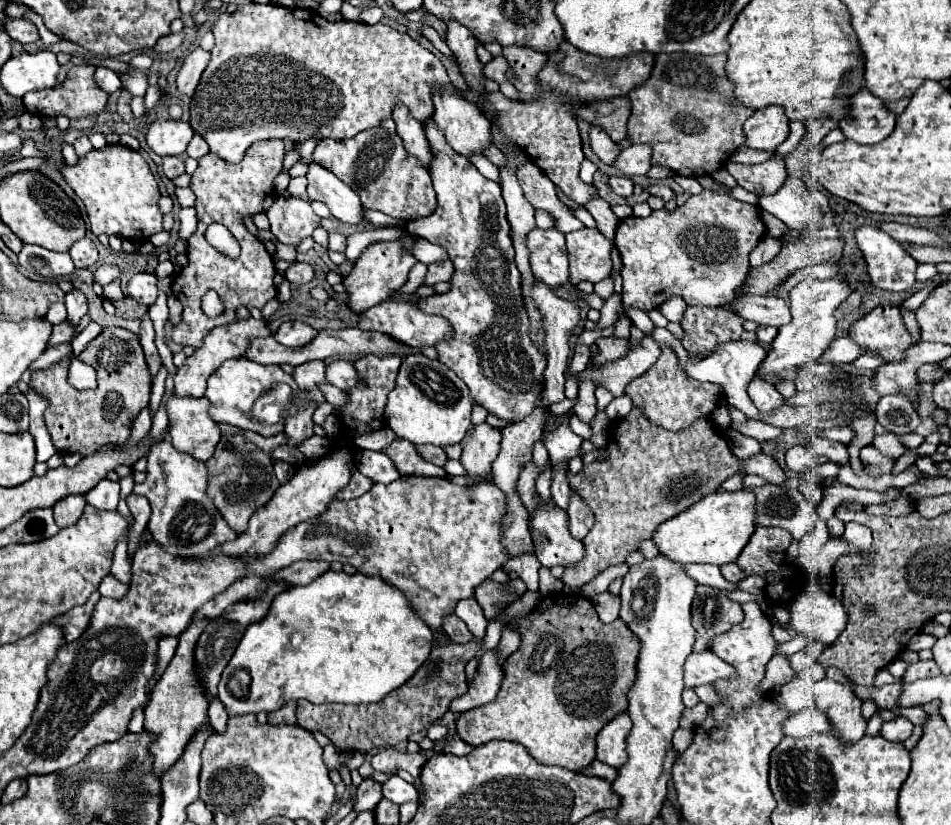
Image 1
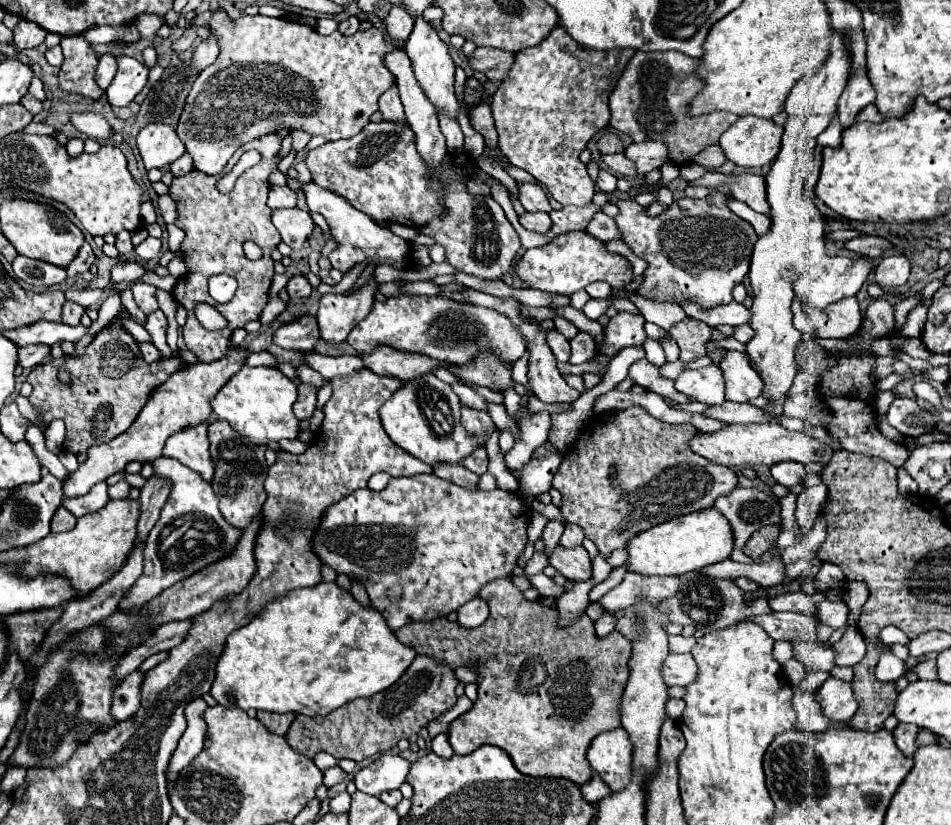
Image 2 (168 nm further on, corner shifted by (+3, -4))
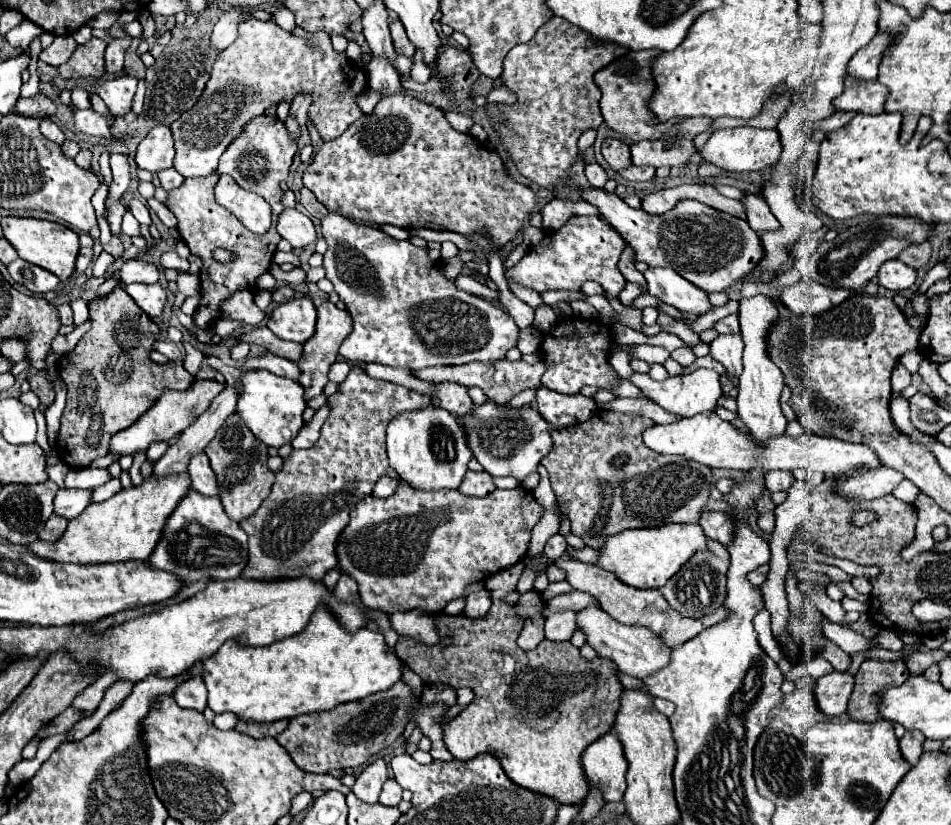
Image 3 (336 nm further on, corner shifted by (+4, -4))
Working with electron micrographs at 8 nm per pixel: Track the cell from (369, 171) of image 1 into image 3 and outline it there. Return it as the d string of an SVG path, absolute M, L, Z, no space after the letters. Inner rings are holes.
M404 89L390 97L396 99L380 101L372 115L362 115L362 119L356 119L344 135L326 141L318 149L314 161L302 175L304 187L310 189L328 211L336 211L354 223L388 223L404 229L426 227L460 235L488 233L488 239L498 247L504 247L514 239L526 215L536 207L534 191L504 175L500 155L486 149L472 135L456 131L442 109L416 99Z

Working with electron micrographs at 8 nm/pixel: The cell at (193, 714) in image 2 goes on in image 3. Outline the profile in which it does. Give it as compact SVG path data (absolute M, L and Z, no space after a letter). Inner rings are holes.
M192 675L176 687L172 697L176 699L176 703L180 707L204 711L204 707L206 707L206 685L200 679L200 675Z

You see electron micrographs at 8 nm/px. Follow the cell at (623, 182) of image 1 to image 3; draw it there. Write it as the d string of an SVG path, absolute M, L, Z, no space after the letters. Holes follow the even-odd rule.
M588 163L588 165L584 167L584 175L586 175L586 179L590 181L592 187L604 187L604 183L608 181L604 169L602 169L598 163Z

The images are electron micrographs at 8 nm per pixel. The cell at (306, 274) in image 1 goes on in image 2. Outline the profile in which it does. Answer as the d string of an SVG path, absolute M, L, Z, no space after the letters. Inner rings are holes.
M295 275L289 283L287 283L287 293L289 297L309 297L313 291L311 283L303 277L303 275Z

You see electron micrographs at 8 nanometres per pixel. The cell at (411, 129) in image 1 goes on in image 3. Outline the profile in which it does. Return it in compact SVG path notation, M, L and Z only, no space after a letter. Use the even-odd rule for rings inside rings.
M374 55L370 57L368 65L364 65L368 87L374 91L382 91L384 95L392 95L392 91L400 91L398 71L392 65L392 59L386 55Z

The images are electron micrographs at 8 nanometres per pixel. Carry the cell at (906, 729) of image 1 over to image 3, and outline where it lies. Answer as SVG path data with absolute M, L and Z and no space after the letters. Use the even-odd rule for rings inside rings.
M906 731L906 735L900 739L900 753L910 765L918 763L922 755L922 743L924 735L920 731Z

